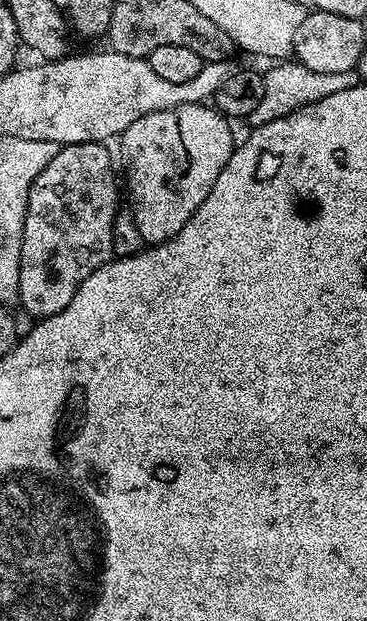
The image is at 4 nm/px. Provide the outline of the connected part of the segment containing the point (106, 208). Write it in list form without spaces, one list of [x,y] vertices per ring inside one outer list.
[[[80,143],[59,146],[55,150],[52,161],[48,161],[48,165],[44,165],[44,169],[40,173],[40,177],[36,177],[36,181],[32,185],[32,189],[28,193],[28,209],[24,219],[24,229],[22,230],[22,248],[20,249],[20,281],[18,282],[17,298],[22,299],[22,307],[31,315],[31,320],[39,321],[52,317],[56,313],[60,313],[72,301],[72,297],[76,297],[76,289],[80,289],[80,285],[92,273],[96,273],[96,269],[100,269],[105,263],[110,262],[114,255],[114,246],[112,245],[112,229],[114,222],[120,210],[118,204],[118,183],[120,187],[120,179],[114,176],[114,159],[110,156],[109,146],[97,143]]]

